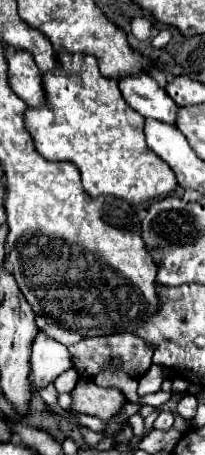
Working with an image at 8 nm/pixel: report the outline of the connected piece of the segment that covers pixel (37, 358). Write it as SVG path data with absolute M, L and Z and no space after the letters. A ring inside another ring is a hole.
M38 332L34 344L32 344L32 356L30 356L30 380L34 384L34 390L42 390L50 382L56 380L62 372L72 368L72 358L68 354L68 348L58 344L56 340L44 336Z

